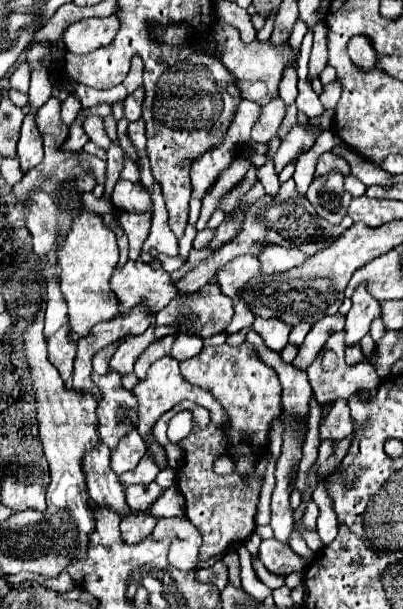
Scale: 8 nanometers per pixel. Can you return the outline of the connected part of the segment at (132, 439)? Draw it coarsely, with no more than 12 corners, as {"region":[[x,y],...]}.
{"region":[[132,430],[112,450],[112,470],[124,474],[138,466],[144,440]]}

